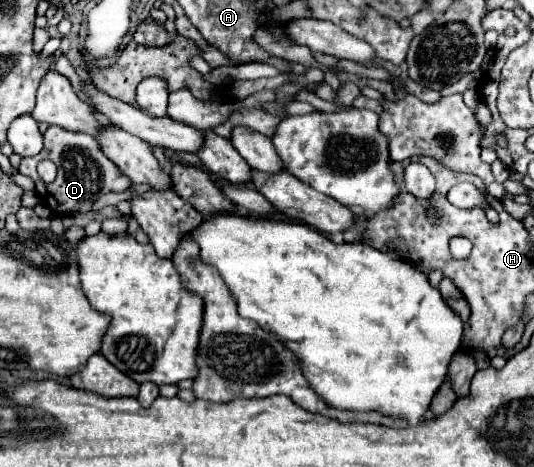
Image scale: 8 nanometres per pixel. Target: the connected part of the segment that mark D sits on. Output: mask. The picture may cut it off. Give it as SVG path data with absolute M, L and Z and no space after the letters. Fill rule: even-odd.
M49 126L47 132L43 134L43 138L45 138L43 150L37 156L23 158L19 172L29 176L35 182L35 190L39 192L41 200L59 216L69 214L69 212L89 212L91 204L99 198L99 194L125 192L131 186L129 178L125 178L125 174L109 158L105 158L105 154L99 150L99 144L93 136L81 134L81 132L71 132L61 126ZM45 158L49 158L57 164L57 178L51 184L45 184L37 176L37 170L35 170L37 162L45 160Z

